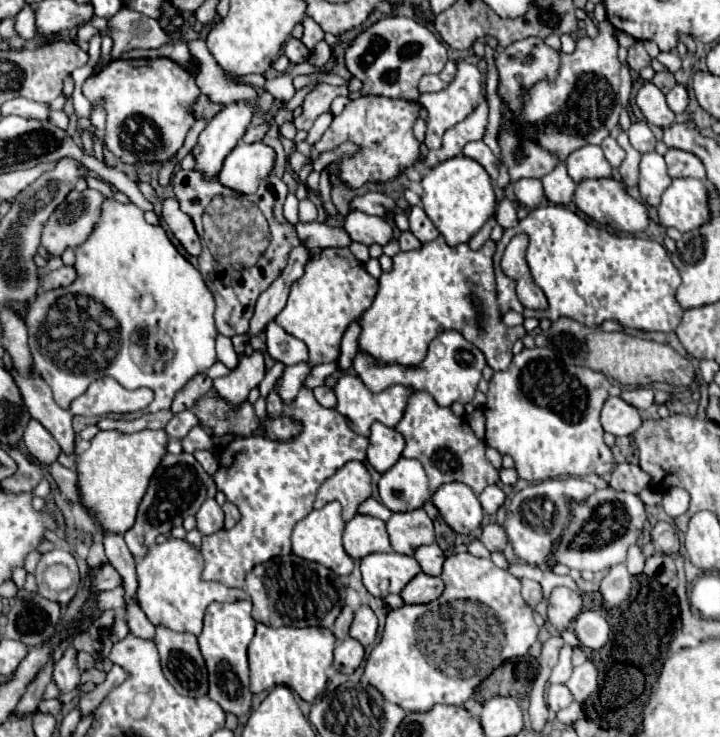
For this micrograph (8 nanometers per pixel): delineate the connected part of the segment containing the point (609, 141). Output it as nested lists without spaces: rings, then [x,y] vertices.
[[[606,136],[604,138],[604,142],[600,144],[602,146],[602,150],[604,150],[604,156],[606,156],[606,160],[614,166],[614,168],[618,168],[620,164],[622,164],[622,160],[624,160],[624,150],[618,146],[618,142],[612,138],[612,136]]]

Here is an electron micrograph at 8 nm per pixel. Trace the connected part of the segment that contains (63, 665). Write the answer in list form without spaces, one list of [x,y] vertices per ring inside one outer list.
[[[68,648],[62,660],[54,666],[54,682],[60,692],[70,692],[80,684],[80,670],[76,666],[76,650]]]

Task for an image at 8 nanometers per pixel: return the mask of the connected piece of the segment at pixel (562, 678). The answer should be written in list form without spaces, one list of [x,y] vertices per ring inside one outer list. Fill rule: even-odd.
[[[564,646],[560,650],[560,660],[558,664],[554,666],[552,674],[550,674],[550,684],[558,684],[558,682],[566,682],[570,676],[572,676],[572,662],[570,662],[570,654],[572,654],[572,648],[570,646]]]

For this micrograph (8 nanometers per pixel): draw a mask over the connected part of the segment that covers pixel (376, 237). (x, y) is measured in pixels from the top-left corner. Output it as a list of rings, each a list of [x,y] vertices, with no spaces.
[[[350,212],[344,220],[344,230],[354,242],[362,242],[366,246],[370,244],[380,244],[384,246],[388,240],[394,236],[394,228],[390,234],[390,222],[382,220],[380,216],[370,216],[364,212]]]

